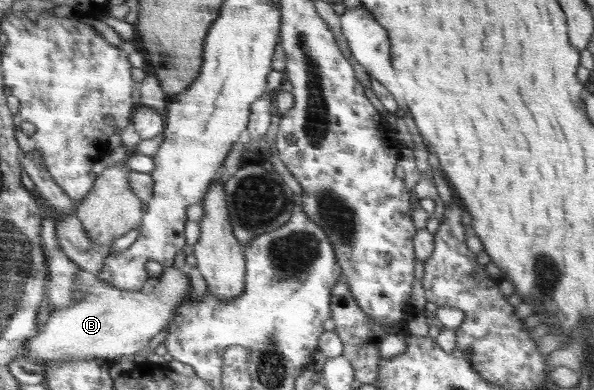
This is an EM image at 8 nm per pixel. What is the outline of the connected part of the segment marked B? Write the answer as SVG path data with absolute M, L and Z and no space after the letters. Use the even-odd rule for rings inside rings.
M186 265L169 267L149 293L121 289L87 270L81 271L79 278L91 289L89 298L70 308L54 309L43 331L28 343L31 360L45 366L57 360L107 359L113 363L123 355L141 353L159 333L168 331L191 287Z

